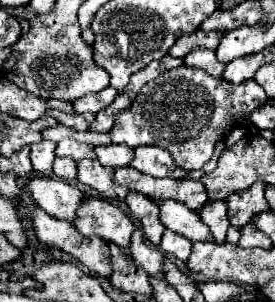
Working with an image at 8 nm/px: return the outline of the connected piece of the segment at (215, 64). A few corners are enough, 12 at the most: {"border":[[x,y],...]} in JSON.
{"border":[[197,48],[185,56],[187,66],[201,68],[219,76],[225,64],[215,58],[213,50]]}

